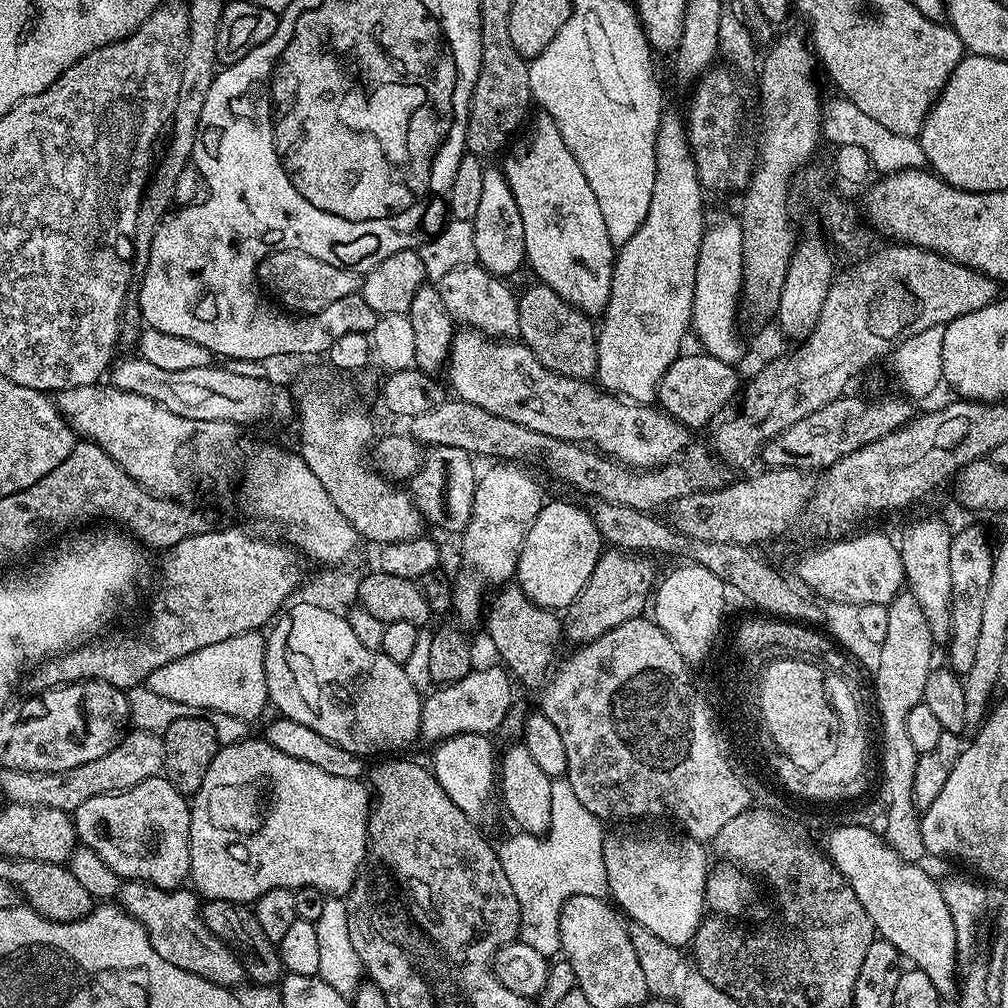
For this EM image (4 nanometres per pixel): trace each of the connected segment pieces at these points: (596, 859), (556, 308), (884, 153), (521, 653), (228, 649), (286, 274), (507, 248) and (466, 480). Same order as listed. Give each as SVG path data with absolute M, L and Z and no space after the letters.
M556 778L550 790L550 826L543 836L515 834L499 849L502 870L506 870L506 878L510 878L510 886L514 886L514 894L520 907L519 943L532 946L538 954L552 958L561 951L559 940L559 916L564 904L574 895L592 895L603 897L608 892L608 875L604 865L605 825L574 794L574 786L570 786L567 778Z
M532 282L532 285L518 296L518 336L530 351L554 374L562 374L566 378L575 380L591 381L596 374L598 366L598 346L596 345L596 334L598 331L595 323L591 324L589 313L579 312L574 305L566 302L550 286L539 282Z
M835 98L823 105L822 108L822 136L832 146L855 145L866 150L872 167L877 173L901 172L911 168L923 169L928 163L926 154L922 150L919 139L906 134L894 134L894 130L886 130L886 126L874 122L863 110L858 110L854 102L843 98Z
M504 586L496 597L486 604L483 627L488 627L488 636L500 655L499 663L507 668L517 681L528 688L536 688L548 676L556 660L556 647L562 641L562 620L553 609L535 604L519 586Z
M259 631L235 635L234 638L216 642L211 646L206 646L205 649L186 655L185 658L178 658L174 662L160 666L148 676L146 685L152 692L174 702L186 704L198 712L220 711L249 722L255 721L254 718L258 717L264 706L266 708L269 703L268 683L265 678L266 644L265 635Z
M298 250L271 252L265 260L261 260L258 269L259 287L281 309L292 314L320 314L316 312L326 311L331 304L336 304L347 296L355 297L360 291L361 283L362 276L357 269L330 266L330 262L322 262L322 258L314 258Z
M485 167L482 174L482 199L478 202L478 214L472 219L476 260L493 276L508 278L525 263L522 214L518 214L518 202L499 167Z
M454 446L429 447L424 453L424 461L412 475L410 495L416 509L429 525L437 524L448 532L463 533L470 522L474 510L474 490L478 479L478 468L475 468L473 457L466 450Z

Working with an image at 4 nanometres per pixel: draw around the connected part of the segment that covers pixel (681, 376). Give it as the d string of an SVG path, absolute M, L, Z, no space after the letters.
M696 350L693 356L682 354L662 376L658 393L659 407L689 430L704 428L708 423L711 425L721 415L719 412L741 391L742 380L740 384L736 370L733 365L700 350Z

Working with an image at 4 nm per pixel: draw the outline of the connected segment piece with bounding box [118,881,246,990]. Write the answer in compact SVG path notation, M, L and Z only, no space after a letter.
M125 881L118 893L118 904L143 926L148 944L154 946L170 966L198 974L198 978L206 978L206 982L214 982L223 988L236 990L240 983L245 983L239 956L208 929L202 915L201 897L195 891L184 886L158 888L140 881Z

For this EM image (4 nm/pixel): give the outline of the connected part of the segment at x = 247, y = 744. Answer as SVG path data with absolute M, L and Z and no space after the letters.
M249 738L234 745L217 747L214 762L210 762L210 770L206 770L206 778L202 778L202 786L195 796L191 797L190 807L190 884L205 901L225 900L231 904L251 905L266 890L279 888L317 888L329 897L343 897L351 892L357 876L368 854L368 822L370 819L370 788L363 779L351 780L338 778L334 774L326 774L326 770L318 770L318 766L310 766L310 762L302 762L298 758L290 758L290 754L282 754L282 750L274 750L263 738Z

